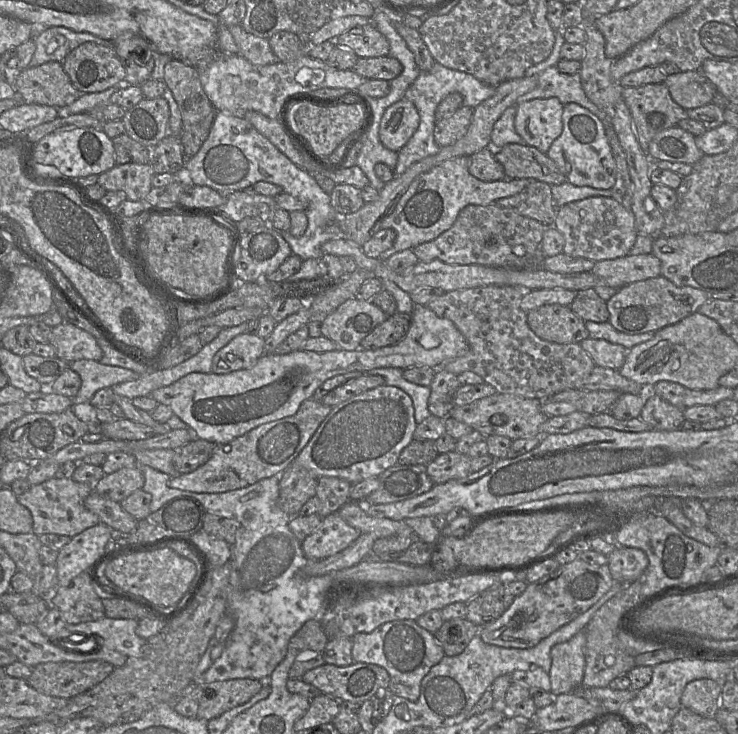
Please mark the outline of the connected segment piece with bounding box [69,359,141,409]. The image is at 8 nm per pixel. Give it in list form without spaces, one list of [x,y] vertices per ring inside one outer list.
[[[81,359],[69,363],[69,368],[78,373],[81,386],[73,404],[83,403],[89,408],[89,401],[102,388],[112,388],[114,385],[137,380],[141,375],[122,367],[104,365],[99,361]]]

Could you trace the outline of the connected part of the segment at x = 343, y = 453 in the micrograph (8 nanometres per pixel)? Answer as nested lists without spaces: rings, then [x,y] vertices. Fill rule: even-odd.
[[[384,384],[331,407],[295,461],[317,479],[336,477],[356,484],[369,478],[378,478],[385,470],[398,464],[400,453],[414,440],[416,426],[411,397],[400,388]]]

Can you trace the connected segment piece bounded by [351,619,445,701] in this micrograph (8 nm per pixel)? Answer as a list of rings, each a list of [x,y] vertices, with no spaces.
[[[414,620],[387,622],[370,633],[358,633],[352,638],[354,662],[381,666],[390,676],[389,690],[396,696],[417,701],[422,679],[438,664],[445,652],[434,635],[420,627]]]

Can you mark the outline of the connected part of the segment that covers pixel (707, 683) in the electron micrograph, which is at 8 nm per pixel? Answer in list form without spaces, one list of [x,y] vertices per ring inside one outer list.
[[[711,679],[689,682],[681,696],[681,706],[704,717],[715,718],[722,686]]]

